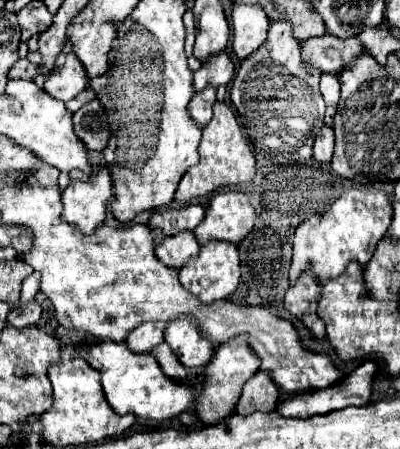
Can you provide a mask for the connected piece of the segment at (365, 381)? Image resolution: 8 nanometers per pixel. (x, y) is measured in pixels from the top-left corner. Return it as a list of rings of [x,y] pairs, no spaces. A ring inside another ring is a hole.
[[[365,361],[363,365],[359,365],[351,375],[347,375],[343,381],[339,381],[337,385],[331,385],[329,389],[321,389],[317,393],[301,393],[301,395],[295,395],[295,397],[289,397],[285,399],[283,403],[279,403],[277,411],[285,417],[311,417],[311,415],[325,415],[325,413],[331,413],[331,411],[337,411],[337,409],[345,409],[345,407],[363,407],[371,401],[371,393],[373,393],[373,381],[377,377],[377,371],[379,371],[379,365],[377,361]]]

